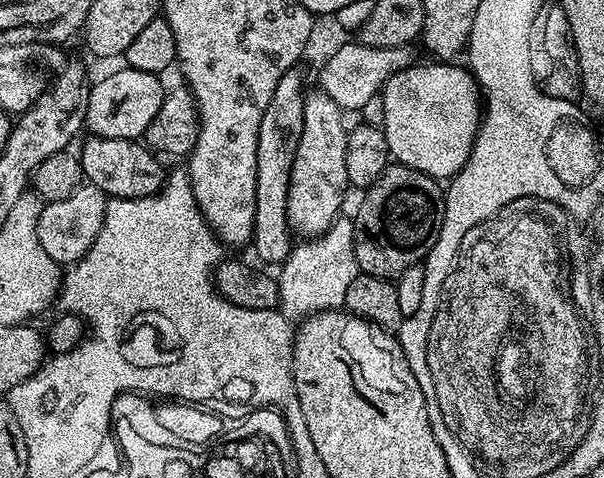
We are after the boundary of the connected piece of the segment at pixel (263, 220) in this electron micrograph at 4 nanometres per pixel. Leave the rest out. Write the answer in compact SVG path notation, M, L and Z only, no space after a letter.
M295 67L288 70L284 75L280 75L280 79L276 83L276 91L272 91L272 99L268 103L268 107L264 111L264 119L260 119L260 135L256 139L256 223L254 224L254 240L252 242L252 250L259 257L262 262L267 266L274 265L273 267L281 266L282 262L285 261L286 256L290 254L292 248L292 230L290 228L290 220L286 212L288 211L288 187L290 186L290 176L292 175L292 163L296 159L296 147L300 147L300 135L304 131L304 119L306 118L306 95L307 90L302 89L302 73L301 68Z

